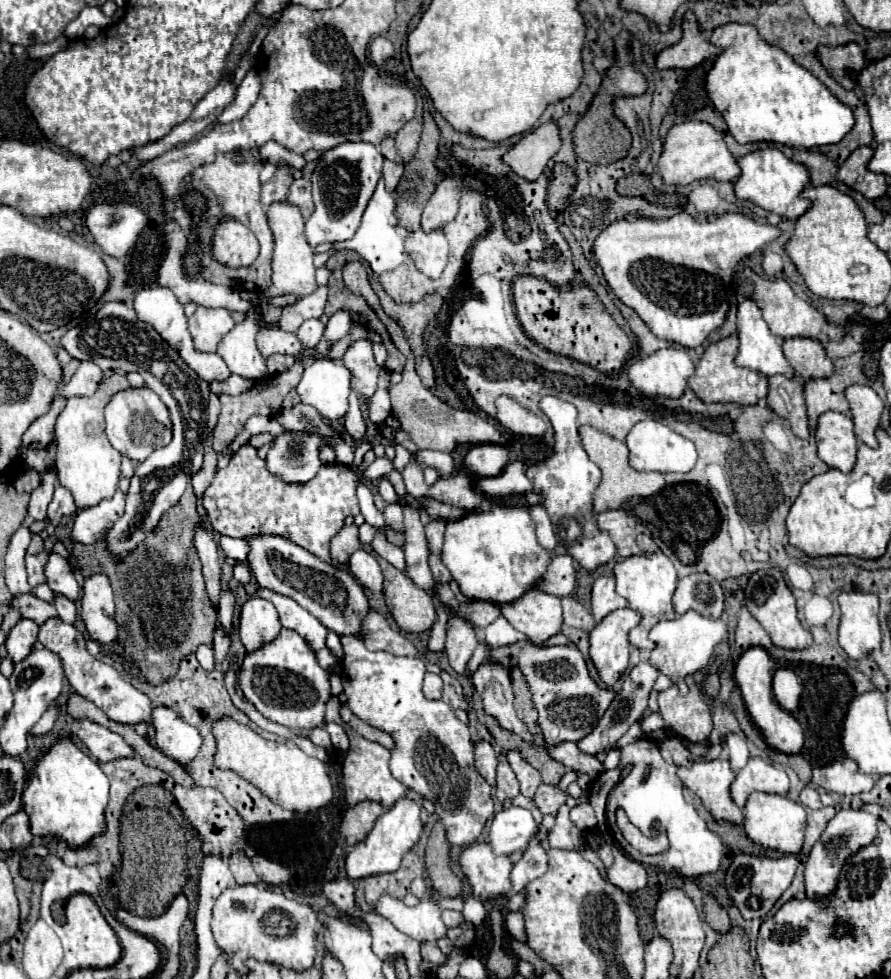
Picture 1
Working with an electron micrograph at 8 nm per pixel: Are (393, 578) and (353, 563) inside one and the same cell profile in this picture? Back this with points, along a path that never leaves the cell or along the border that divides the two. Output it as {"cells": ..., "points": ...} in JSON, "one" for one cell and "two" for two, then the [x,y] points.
{"cells":"two","points":[[364,550],[372,554],[372,556],[376,558],[378,564],[380,565],[381,571],[383,572],[383,591]]}

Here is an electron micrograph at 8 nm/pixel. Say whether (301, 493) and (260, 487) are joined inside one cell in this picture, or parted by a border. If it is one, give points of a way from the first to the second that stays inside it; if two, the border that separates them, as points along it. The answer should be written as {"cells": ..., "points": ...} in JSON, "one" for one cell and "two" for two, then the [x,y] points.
{"cells":"one","points":[[284,505]]}

